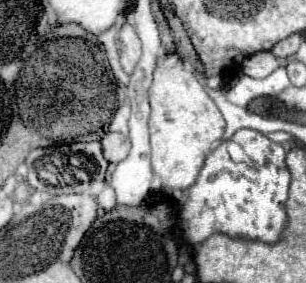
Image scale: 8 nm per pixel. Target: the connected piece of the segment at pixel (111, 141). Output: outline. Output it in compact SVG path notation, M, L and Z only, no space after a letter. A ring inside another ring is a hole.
M107 133L101 139L101 145L103 145L105 159L109 163L119 163L119 161L123 161L129 155L131 141L125 135L121 135L121 133Z

